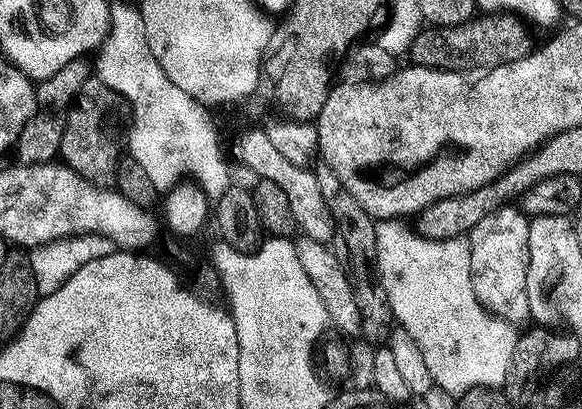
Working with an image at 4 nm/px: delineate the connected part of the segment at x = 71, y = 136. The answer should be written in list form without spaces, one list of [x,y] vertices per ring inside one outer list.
[[[94,81],[65,112],[60,159],[65,166],[71,167],[87,181],[93,180],[93,175],[101,171],[109,172],[116,162],[118,152],[110,144],[118,135],[118,115],[114,112],[114,102],[116,99],[112,92],[104,84]]]

